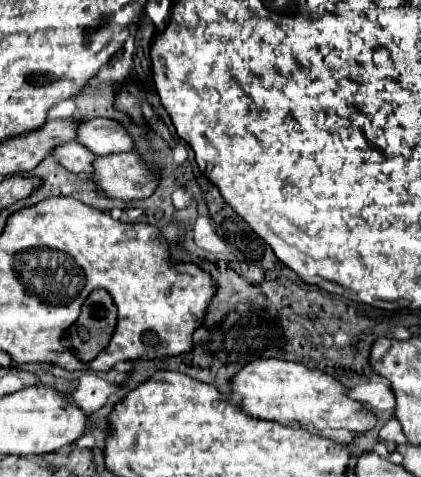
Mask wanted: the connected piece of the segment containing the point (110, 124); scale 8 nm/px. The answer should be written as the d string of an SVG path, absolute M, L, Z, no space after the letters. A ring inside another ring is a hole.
M94 118L88 122L82 122L78 126L78 138L80 144L88 146L96 156L116 154L116 152L132 152L134 140L124 130L124 126L110 118Z

